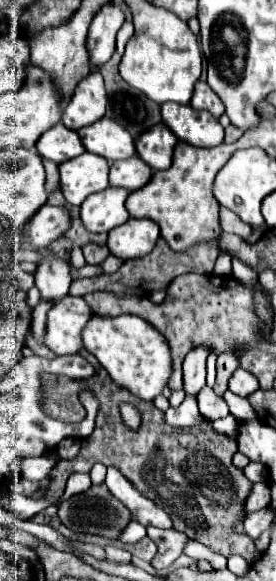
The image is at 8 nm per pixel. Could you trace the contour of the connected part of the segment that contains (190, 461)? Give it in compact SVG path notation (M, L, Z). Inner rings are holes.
M83 349L81 355L95 367L95 375L85 379L81 383L81 389L89 389L97 397L101 393L101 411L97 413L95 431L91 437L83 439L79 455L71 461L59 461L51 471L51 483L45 497L61 497L67 477L71 473L89 473L97 461L107 467L115 465L139 489L139 493L155 501L171 515L177 531L187 533L191 539L207 545L221 555L245 555L247 563L253 563L259 557L253 541L231 531L233 523L243 523L243 503L253 487L243 471L231 463L231 457L237 453L237 443L223 433L215 433L211 425L171 429L163 421L163 411L159 411L151 401L143 401L129 389L117 385L89 351ZM121 403L133 403L141 411L143 421L137 431L115 429L115 419L119 419Z

